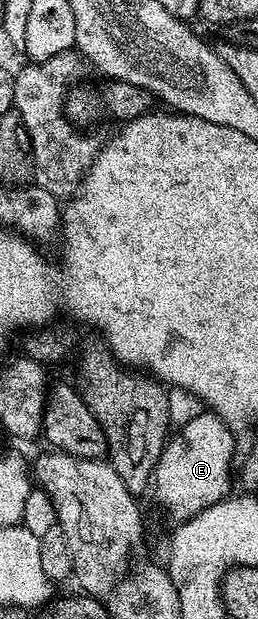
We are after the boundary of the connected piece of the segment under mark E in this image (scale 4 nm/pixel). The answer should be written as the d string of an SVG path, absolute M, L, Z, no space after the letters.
M202 410L197 418L180 425L168 437L154 467L151 488L157 491L158 502L169 511L173 522L190 520L203 509L230 495L229 467L233 464L233 436L234 429L225 421L220 420L214 412Z

